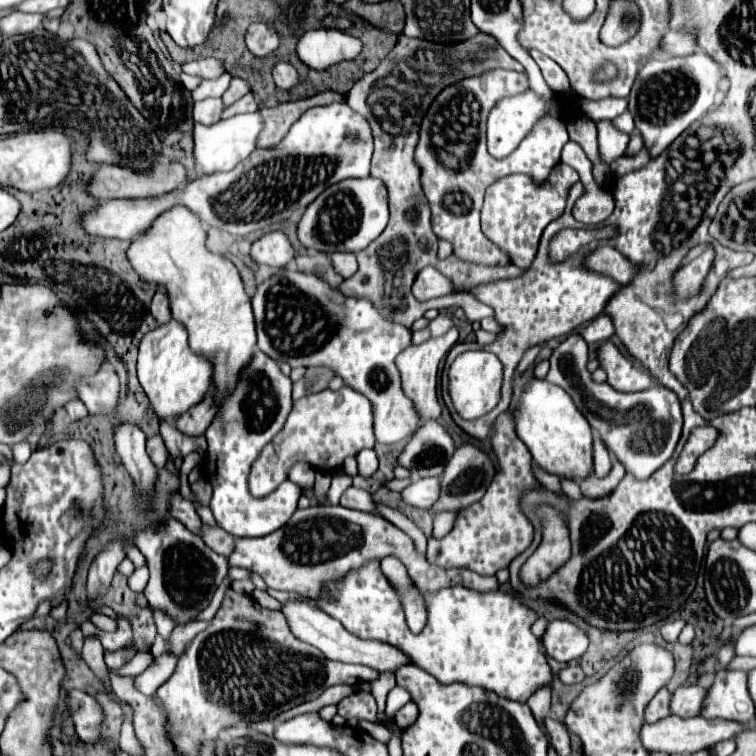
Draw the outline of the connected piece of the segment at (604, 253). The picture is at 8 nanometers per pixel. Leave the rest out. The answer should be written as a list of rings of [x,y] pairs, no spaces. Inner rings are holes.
[[[609,245],[598,247],[585,257],[585,266],[591,271],[605,271],[609,277],[621,281],[621,285],[631,285],[639,269],[615,248]]]

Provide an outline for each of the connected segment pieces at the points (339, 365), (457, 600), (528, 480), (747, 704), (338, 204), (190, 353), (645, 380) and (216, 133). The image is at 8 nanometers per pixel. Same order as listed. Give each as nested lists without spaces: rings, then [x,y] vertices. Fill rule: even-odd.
[[[281,269],[271,279],[257,285],[253,295],[253,315],[257,323],[257,347],[275,359],[277,363],[289,363],[291,367],[327,367],[337,377],[345,381],[345,385],[363,393],[375,409],[375,439],[383,445],[399,443],[401,439],[409,439],[419,429],[419,413],[413,401],[403,393],[401,373],[397,371],[395,357],[411,345],[411,331],[395,321],[387,321],[373,307],[369,299],[355,299],[341,295],[337,287],[331,287],[327,281],[319,279],[313,273],[303,271],[287,271]]]
[[[377,559],[327,583],[325,591],[327,597],[317,599],[319,609],[341,621],[349,633],[361,639],[385,641],[405,651],[417,667],[433,673],[441,683],[461,681],[479,685],[521,703],[525,703],[539,685],[553,683],[541,641],[531,633],[531,625],[539,615],[523,605],[513,591],[505,593],[497,589],[481,593],[471,587],[451,585],[421,593],[427,609],[427,625],[417,635],[409,631],[399,593],[381,573]]]
[[[501,413],[497,417],[497,423],[495,423],[495,435],[491,439],[493,443],[493,451],[497,455],[497,461],[501,465],[501,471],[495,475],[493,483],[489,485],[487,493],[483,495],[483,499],[479,499],[477,503],[465,507],[459,511],[459,517],[457,517],[457,523],[455,527],[441,539],[437,537],[429,537],[427,539],[427,559],[431,563],[437,563],[439,567],[469,567],[471,571],[477,571],[479,575],[495,575],[497,569],[501,567],[509,567],[511,559],[515,555],[519,555],[521,551],[525,551],[529,547],[529,543],[533,541],[533,525],[527,521],[527,517],[521,513],[519,509],[519,495],[527,489],[535,489],[539,487],[533,473],[531,473],[531,453],[529,449],[525,447],[525,443],[515,435],[515,421],[511,415],[507,413]]]
[[[717,671],[701,715],[707,719],[719,717],[751,723],[755,719],[755,707],[745,687],[745,671]]]
[[[365,177],[365,179],[345,179],[327,187],[303,213],[299,221],[299,241],[307,249],[317,249],[325,253],[333,251],[361,251],[371,241],[375,241],[389,221],[389,203],[387,189],[381,179]]]
[[[171,319],[157,325],[141,339],[137,375],[159,419],[173,419],[185,413],[193,403],[199,403],[201,395],[209,391],[213,385],[213,359],[189,349],[189,333],[185,325]]]
[[[605,343],[599,349],[599,361],[607,371],[607,383],[621,393],[645,391],[653,385],[649,371],[639,361],[625,357],[613,343]]]
[[[243,113],[229,119],[221,119],[215,125],[195,123],[195,163],[201,173],[229,171],[241,161],[245,161],[257,149],[257,137],[263,129],[263,119],[257,113]]]

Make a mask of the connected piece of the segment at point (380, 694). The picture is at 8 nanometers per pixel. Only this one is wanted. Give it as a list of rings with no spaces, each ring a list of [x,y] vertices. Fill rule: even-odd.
[[[391,672],[381,673],[381,677],[377,681],[371,681],[371,687],[373,687],[373,697],[377,699],[377,705],[379,705],[379,713],[383,715],[385,711],[387,693],[395,687],[395,675]]]

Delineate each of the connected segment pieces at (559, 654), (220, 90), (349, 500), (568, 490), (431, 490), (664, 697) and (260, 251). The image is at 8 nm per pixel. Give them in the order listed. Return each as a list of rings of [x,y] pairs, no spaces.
[[[551,621],[543,635],[543,645],[547,655],[567,663],[579,659],[587,651],[589,635],[571,621]]]
[[[225,73],[225,75],[221,75],[221,77],[217,77],[217,79],[203,81],[203,83],[193,91],[193,101],[201,101],[201,99],[205,99],[205,97],[221,97],[221,95],[227,91],[231,79],[233,79],[233,75],[231,75],[231,73]]]
[[[349,487],[343,497],[341,497],[341,505],[347,507],[347,509],[359,509],[359,511],[375,511],[375,503],[371,499],[371,495],[363,489],[355,489],[355,487]]]
[[[561,478],[561,486],[563,492],[572,499],[579,500],[583,496],[579,485],[576,486],[572,479]]]
[[[439,477],[417,479],[407,489],[403,489],[401,495],[403,495],[403,501],[409,505],[431,509],[441,495],[441,479]]]
[[[663,687],[663,689],[651,699],[649,707],[645,709],[645,721],[647,721],[647,723],[657,723],[657,721],[669,717],[669,715],[671,715],[671,711],[669,711],[669,701],[671,701],[671,693]]]
[[[271,231],[253,243],[251,257],[255,259],[255,263],[285,267],[287,263],[293,261],[295,251],[283,231]]]

